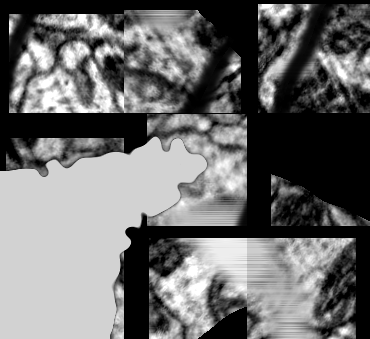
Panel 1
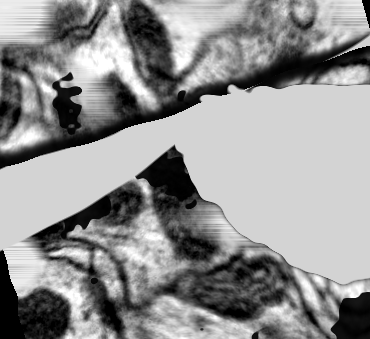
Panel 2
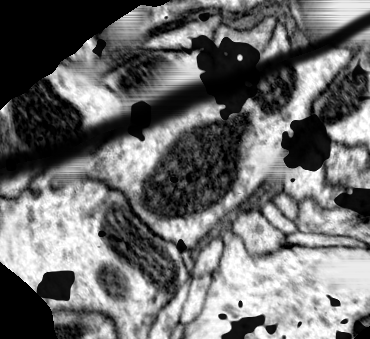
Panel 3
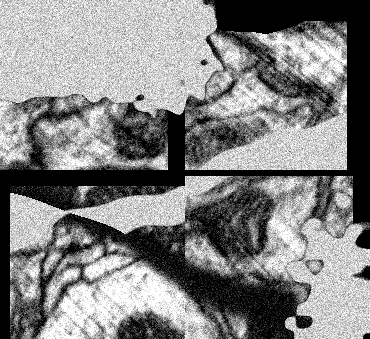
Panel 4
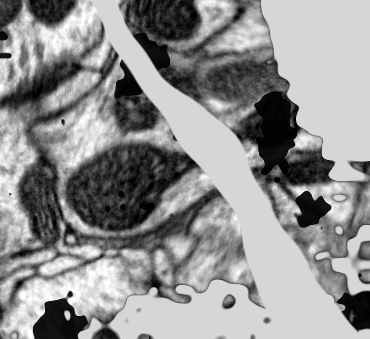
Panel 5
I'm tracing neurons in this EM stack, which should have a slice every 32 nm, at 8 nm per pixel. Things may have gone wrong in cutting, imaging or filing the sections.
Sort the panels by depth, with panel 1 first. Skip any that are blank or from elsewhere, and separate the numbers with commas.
1, 4, 5, 2, 3

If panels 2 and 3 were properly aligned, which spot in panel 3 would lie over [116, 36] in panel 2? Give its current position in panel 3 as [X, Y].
[324, 66]

